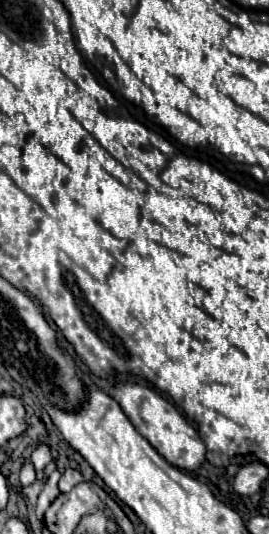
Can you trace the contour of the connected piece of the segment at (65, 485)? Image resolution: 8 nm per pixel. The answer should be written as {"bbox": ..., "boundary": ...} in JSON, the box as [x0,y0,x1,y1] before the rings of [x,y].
{"bbox":[59,469,83,493],"boundary":[[[63,469],[61,479],[59,479],[59,491],[67,493],[67,491],[71,491],[81,481],[83,481],[83,475],[77,469]]]}

